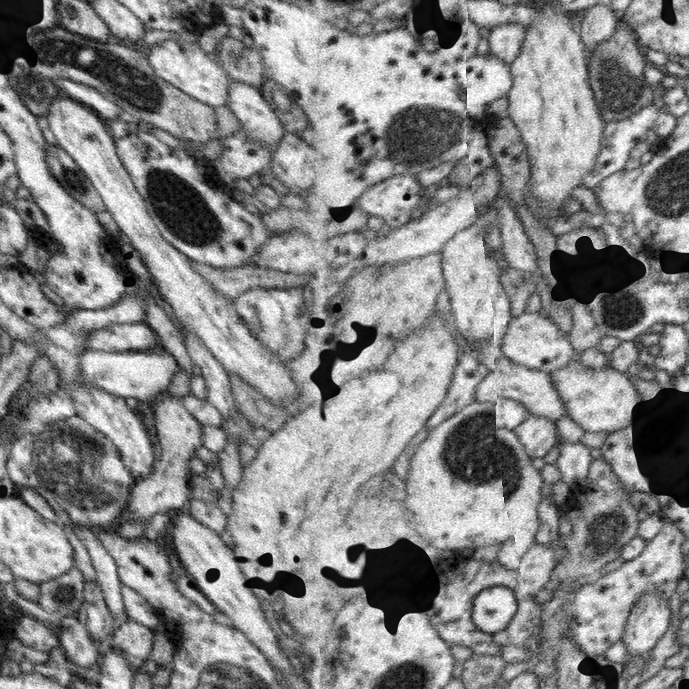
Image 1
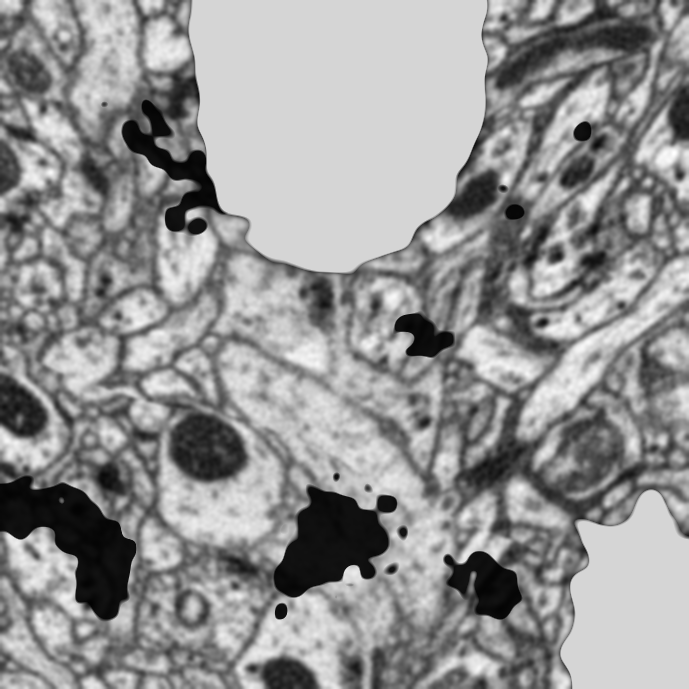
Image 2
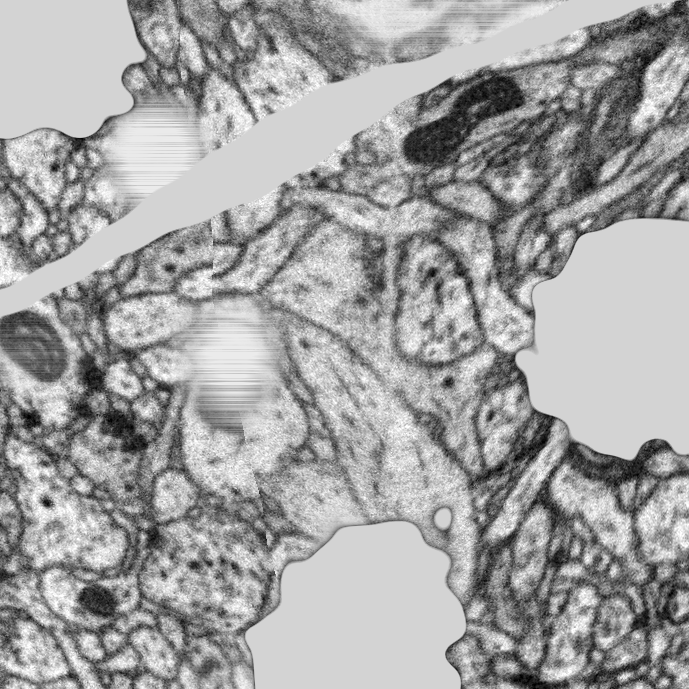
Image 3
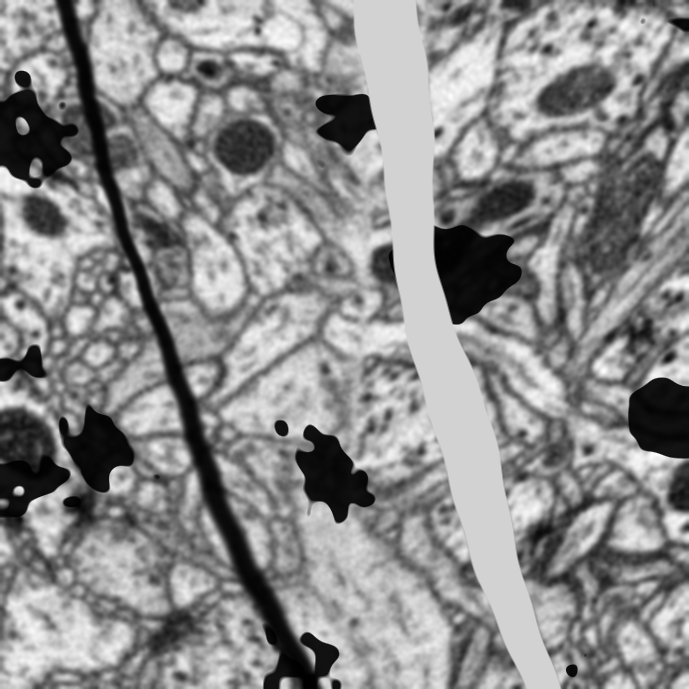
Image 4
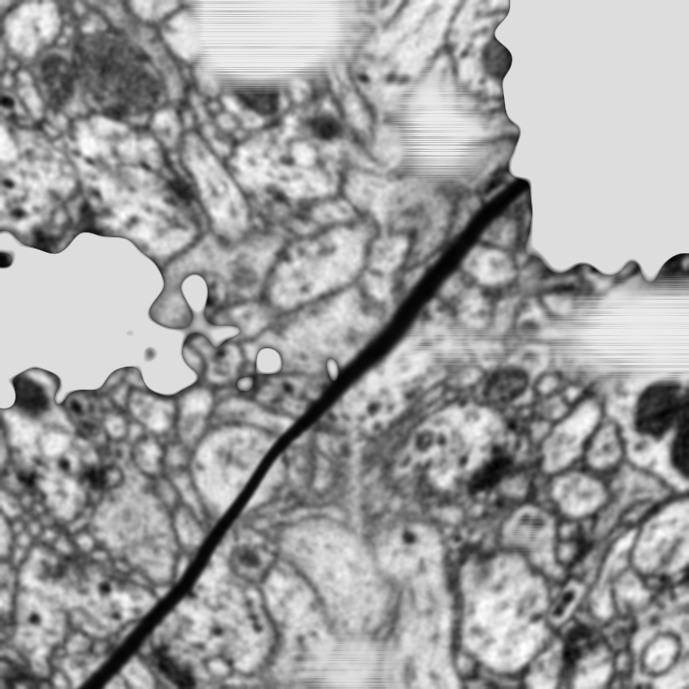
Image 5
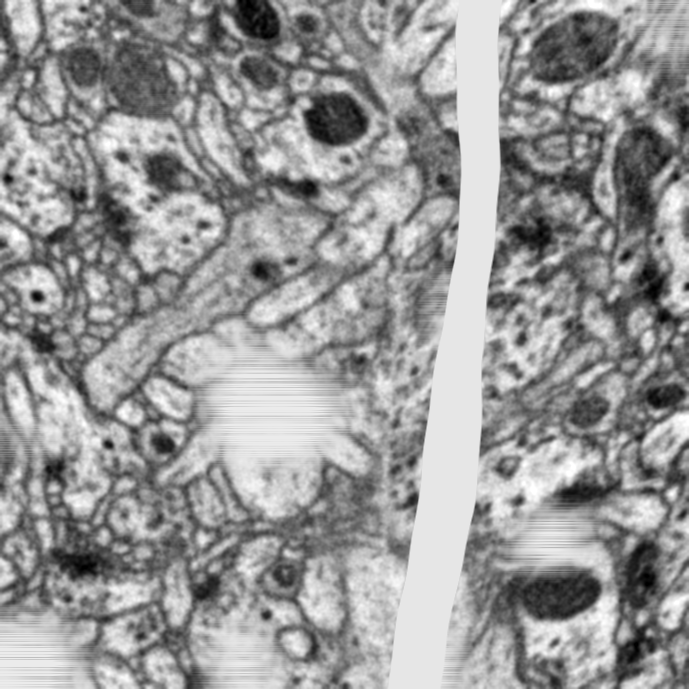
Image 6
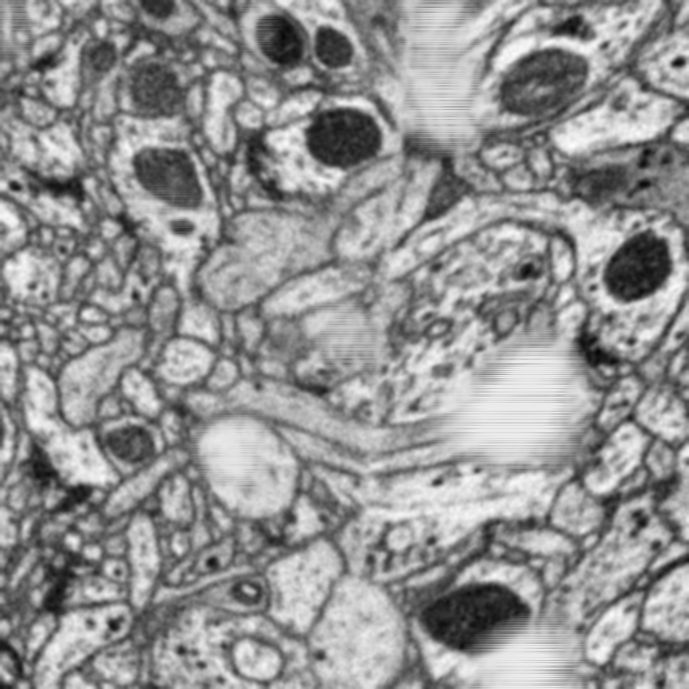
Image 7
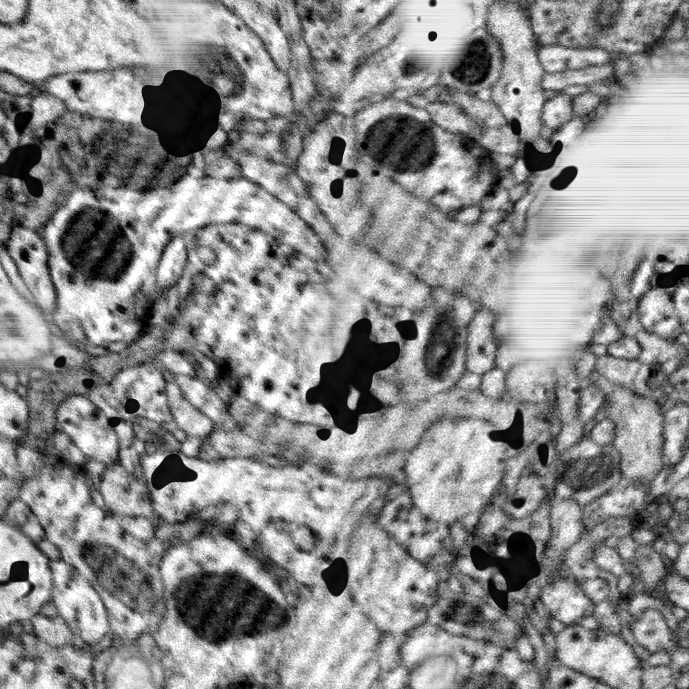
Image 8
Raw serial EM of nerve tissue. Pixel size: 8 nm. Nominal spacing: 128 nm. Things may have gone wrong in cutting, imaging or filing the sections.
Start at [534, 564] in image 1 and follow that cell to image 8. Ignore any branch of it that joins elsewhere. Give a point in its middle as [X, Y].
[530, 496]

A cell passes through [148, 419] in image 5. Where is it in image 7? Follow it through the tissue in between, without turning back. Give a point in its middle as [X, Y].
[138, 388]

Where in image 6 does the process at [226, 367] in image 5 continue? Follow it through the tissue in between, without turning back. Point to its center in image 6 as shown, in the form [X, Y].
[236, 330]

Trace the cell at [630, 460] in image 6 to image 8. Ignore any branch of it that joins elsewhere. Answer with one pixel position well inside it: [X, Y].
[122, 495]

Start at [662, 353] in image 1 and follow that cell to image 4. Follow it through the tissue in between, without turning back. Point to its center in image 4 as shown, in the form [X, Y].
[17, 309]

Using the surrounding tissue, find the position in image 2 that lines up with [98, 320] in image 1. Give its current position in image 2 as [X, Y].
[559, 307]

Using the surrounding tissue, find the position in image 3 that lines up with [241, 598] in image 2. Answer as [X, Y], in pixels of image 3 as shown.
[246, 563]

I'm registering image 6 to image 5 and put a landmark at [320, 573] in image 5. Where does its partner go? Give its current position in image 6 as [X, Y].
[349, 587]

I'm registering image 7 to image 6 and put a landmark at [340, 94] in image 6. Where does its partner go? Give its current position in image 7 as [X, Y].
[351, 116]

